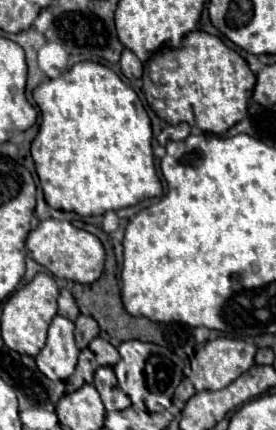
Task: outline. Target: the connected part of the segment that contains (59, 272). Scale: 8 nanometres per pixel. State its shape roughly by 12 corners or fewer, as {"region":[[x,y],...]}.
{"region":[[48,218],[28,234],[56,278],[92,284],[106,254],[94,234]]}

